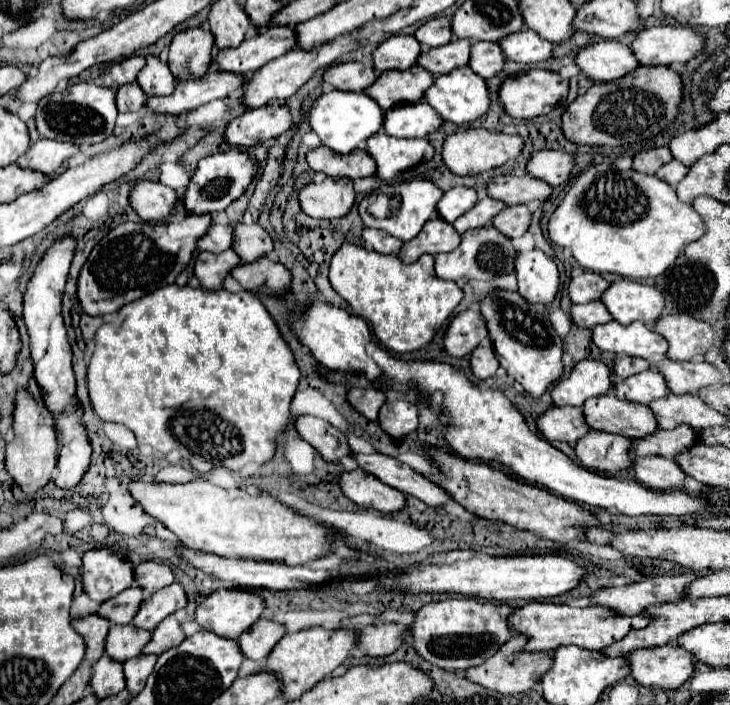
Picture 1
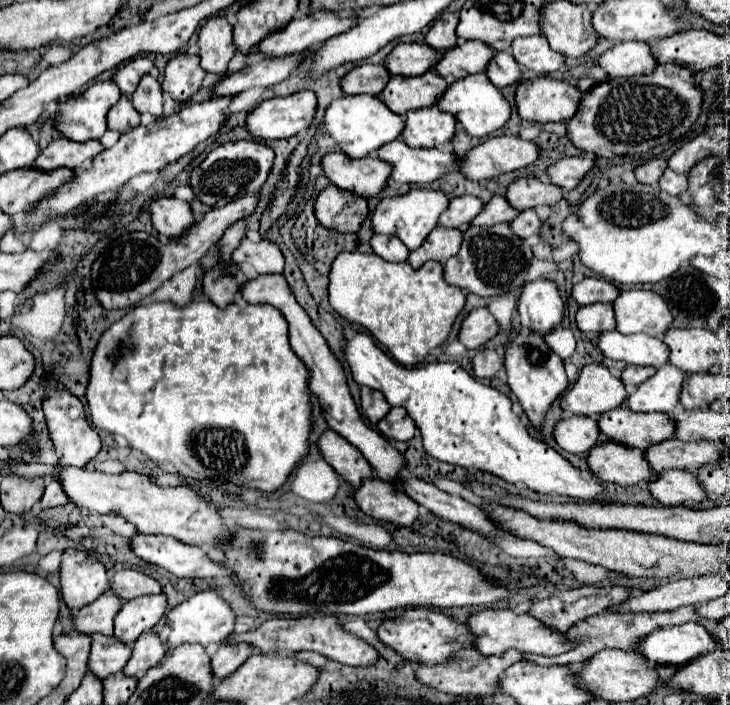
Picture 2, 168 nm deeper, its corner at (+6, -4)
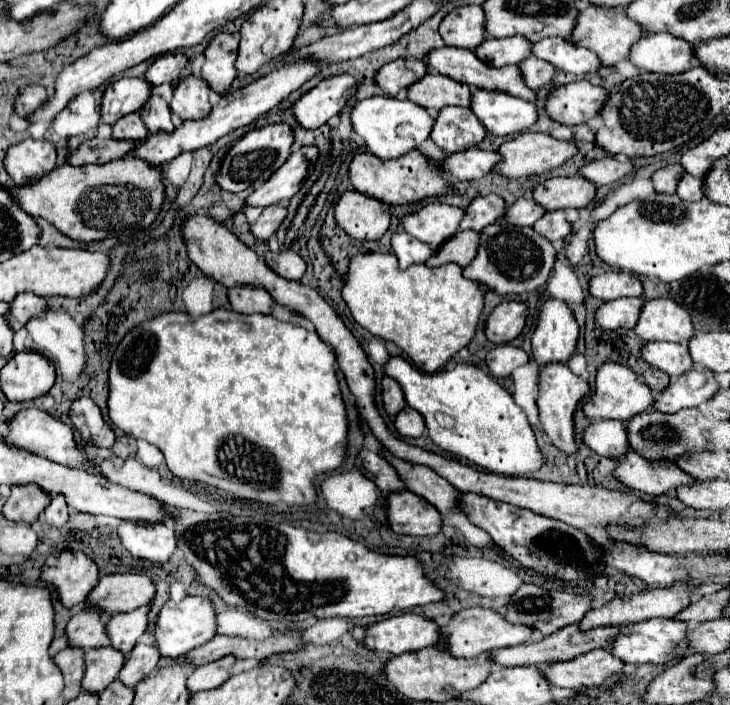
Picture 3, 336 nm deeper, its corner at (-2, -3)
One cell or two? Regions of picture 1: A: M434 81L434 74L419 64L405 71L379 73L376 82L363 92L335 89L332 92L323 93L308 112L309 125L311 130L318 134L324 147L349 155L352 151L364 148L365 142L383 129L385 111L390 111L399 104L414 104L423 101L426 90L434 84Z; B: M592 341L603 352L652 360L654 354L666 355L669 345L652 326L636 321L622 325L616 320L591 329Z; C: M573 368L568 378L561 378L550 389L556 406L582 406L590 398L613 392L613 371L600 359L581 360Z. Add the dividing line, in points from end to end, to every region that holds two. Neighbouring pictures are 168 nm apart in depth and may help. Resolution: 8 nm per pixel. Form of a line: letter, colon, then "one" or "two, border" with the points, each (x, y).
A: two, border (363, 90), (374, 99), (384, 111)
B: one
C: one

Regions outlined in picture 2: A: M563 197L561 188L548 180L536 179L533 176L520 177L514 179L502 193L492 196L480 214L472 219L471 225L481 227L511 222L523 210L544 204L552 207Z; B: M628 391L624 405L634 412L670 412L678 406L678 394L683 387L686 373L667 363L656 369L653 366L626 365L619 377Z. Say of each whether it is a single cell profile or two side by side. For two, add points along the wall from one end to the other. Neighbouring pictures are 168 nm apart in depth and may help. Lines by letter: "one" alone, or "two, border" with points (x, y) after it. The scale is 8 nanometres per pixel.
A: two, border (502, 193), (509, 203), (518, 213)
B: two, border (657, 369), (652, 375), (628, 392)

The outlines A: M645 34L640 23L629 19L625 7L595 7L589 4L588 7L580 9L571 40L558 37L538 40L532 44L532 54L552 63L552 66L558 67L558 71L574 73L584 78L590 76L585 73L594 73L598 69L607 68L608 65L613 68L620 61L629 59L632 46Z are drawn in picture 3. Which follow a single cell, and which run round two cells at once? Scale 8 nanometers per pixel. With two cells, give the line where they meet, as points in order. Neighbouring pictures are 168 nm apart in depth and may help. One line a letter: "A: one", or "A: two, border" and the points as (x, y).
A: two, border (570, 40), (591, 50), (604, 67)

